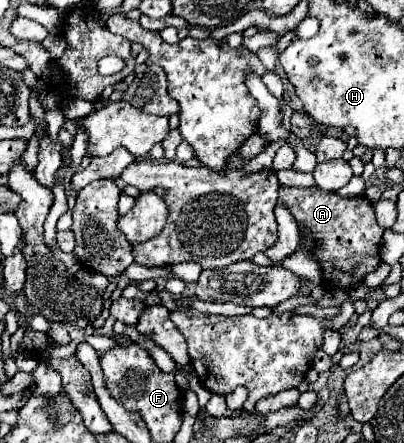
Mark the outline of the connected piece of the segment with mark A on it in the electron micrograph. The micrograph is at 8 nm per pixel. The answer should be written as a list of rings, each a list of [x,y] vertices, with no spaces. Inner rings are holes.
[[[280,186],[278,188],[278,204],[284,204],[292,212],[292,216],[294,216],[294,220],[298,224],[300,242],[304,240],[306,232],[312,234],[310,254],[320,264],[322,280],[324,280],[324,286],[328,290],[352,290],[364,280],[366,274],[374,272],[380,266],[380,248],[382,248],[384,230],[376,224],[374,208],[372,208],[372,202],[368,198],[364,198],[364,196],[342,198],[336,192],[326,192],[326,190],[320,190],[318,186],[310,186],[310,188]]]

